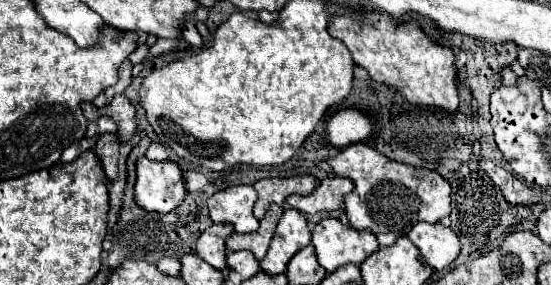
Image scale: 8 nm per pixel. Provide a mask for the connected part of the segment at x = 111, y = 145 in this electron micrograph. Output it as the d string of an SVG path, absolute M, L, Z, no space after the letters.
M116 133L100 135L100 139L94 143L92 151L102 161L102 169L104 169L106 179L114 181L116 173L118 173L118 151L120 151L120 143L118 143Z

